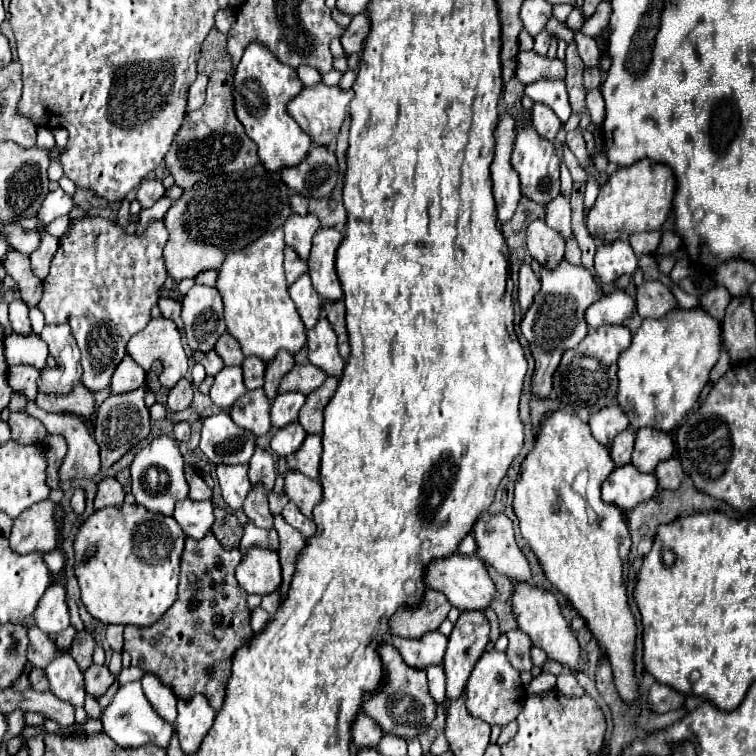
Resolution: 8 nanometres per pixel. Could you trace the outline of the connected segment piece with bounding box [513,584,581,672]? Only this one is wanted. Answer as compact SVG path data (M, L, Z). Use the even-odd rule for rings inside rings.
M515 584L513 592L513 610L517 614L517 626L531 638L533 646L539 646L549 660L555 660L563 666L563 670L579 672L579 642L567 626L559 604L551 592L543 592L537 586L521 586Z

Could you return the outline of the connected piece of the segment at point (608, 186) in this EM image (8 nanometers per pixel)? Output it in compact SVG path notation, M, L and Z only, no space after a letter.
M643 158L627 168L619 168L601 186L597 202L587 214L587 228L591 236L603 238L605 242L613 242L637 232L661 230L663 222L673 210L675 186L677 186L677 180L673 170L667 164L653 162L649 158Z

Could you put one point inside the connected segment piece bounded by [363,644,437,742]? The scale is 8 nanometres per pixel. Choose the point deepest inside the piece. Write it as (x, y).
(404, 707)

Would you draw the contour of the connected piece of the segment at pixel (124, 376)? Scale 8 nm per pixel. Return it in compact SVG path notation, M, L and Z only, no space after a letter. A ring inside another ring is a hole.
M127 354L113 372L111 392L113 394L123 394L123 392L129 392L129 390L135 390L135 388L143 386L143 382L145 382L143 368L139 368L139 364L135 364L135 360Z

